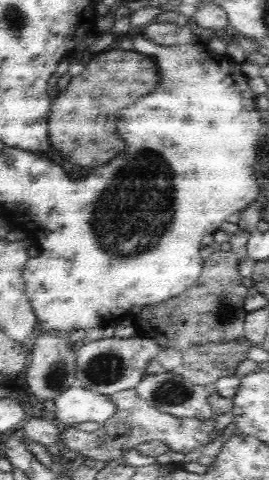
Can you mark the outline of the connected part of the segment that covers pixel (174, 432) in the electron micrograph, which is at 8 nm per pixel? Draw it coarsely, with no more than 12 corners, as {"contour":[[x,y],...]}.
{"contour":[[136,388],[113,392],[117,412],[94,433],[71,427],[62,441],[85,458],[160,440],[173,452],[203,446],[213,421],[161,412]]}

